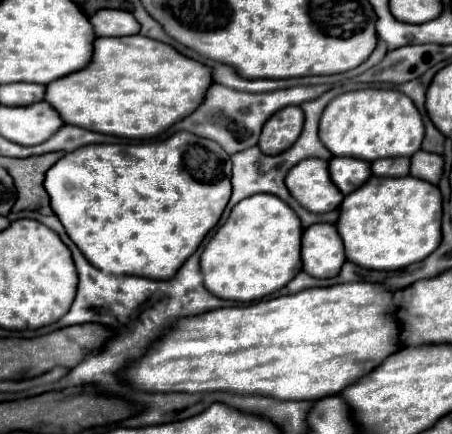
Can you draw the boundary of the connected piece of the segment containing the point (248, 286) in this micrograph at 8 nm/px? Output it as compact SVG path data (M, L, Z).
M274 194L238 202L200 256L200 272L210 294L222 300L254 302L274 294L300 272L302 226L294 210Z

